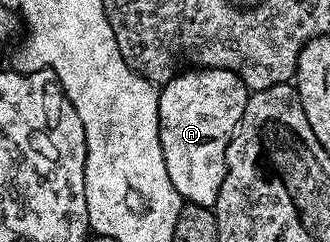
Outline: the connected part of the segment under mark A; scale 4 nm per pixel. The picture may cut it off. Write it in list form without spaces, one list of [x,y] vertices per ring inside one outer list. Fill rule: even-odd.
[[[193,69],[185,70],[161,86],[158,94],[158,134],[160,135],[160,147],[164,151],[164,163],[168,167],[168,179],[172,179],[172,187],[182,196],[183,202],[191,205],[202,205],[206,209],[213,209],[216,199],[220,195],[220,183],[224,183],[226,174],[226,148],[236,131],[236,123],[240,123],[240,115],[244,115],[244,107],[248,103],[250,93],[246,85],[232,71],[227,69]]]

